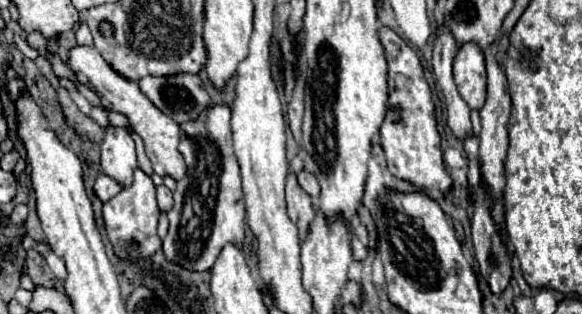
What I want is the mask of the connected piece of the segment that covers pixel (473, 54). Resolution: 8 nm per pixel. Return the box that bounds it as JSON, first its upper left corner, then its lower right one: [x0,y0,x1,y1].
[454,42,486,110]

